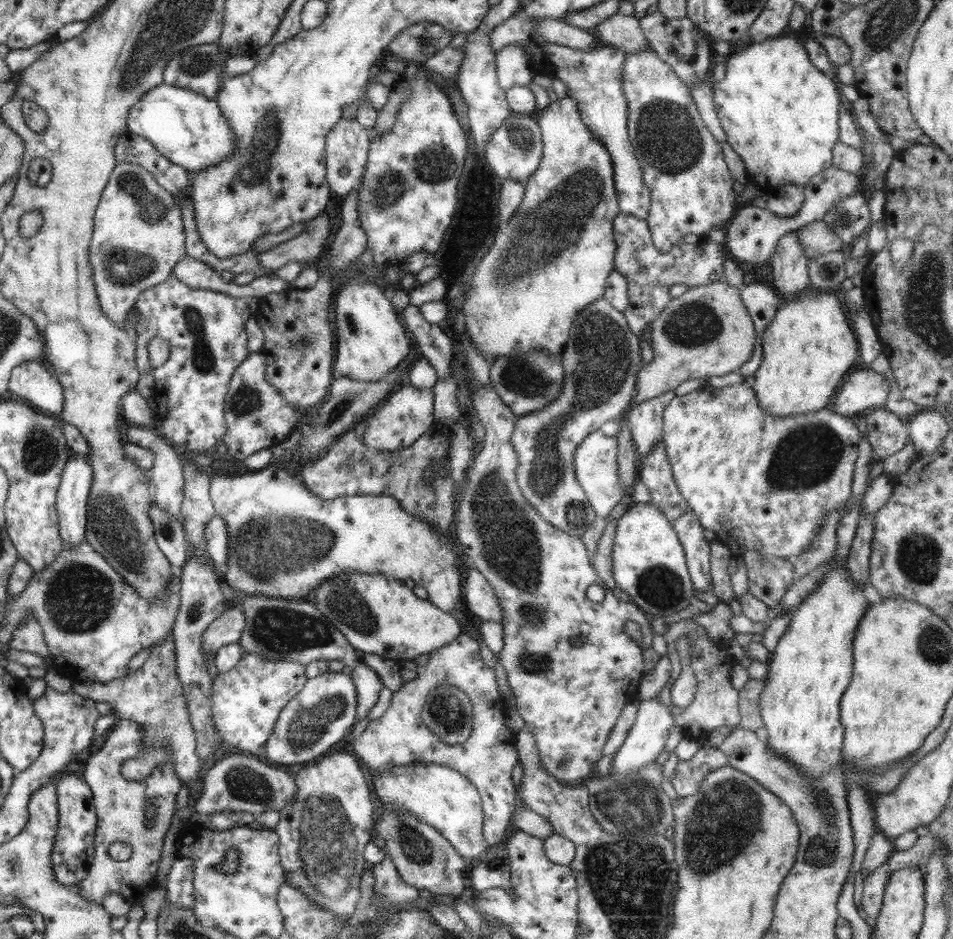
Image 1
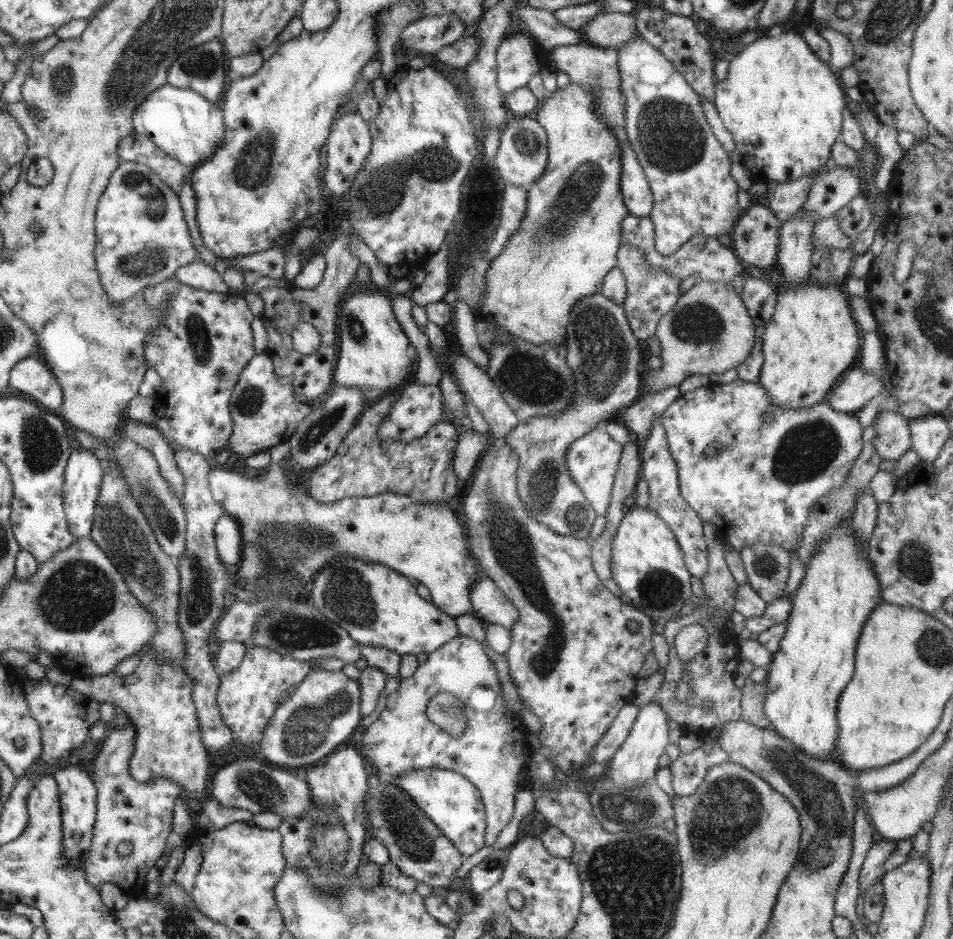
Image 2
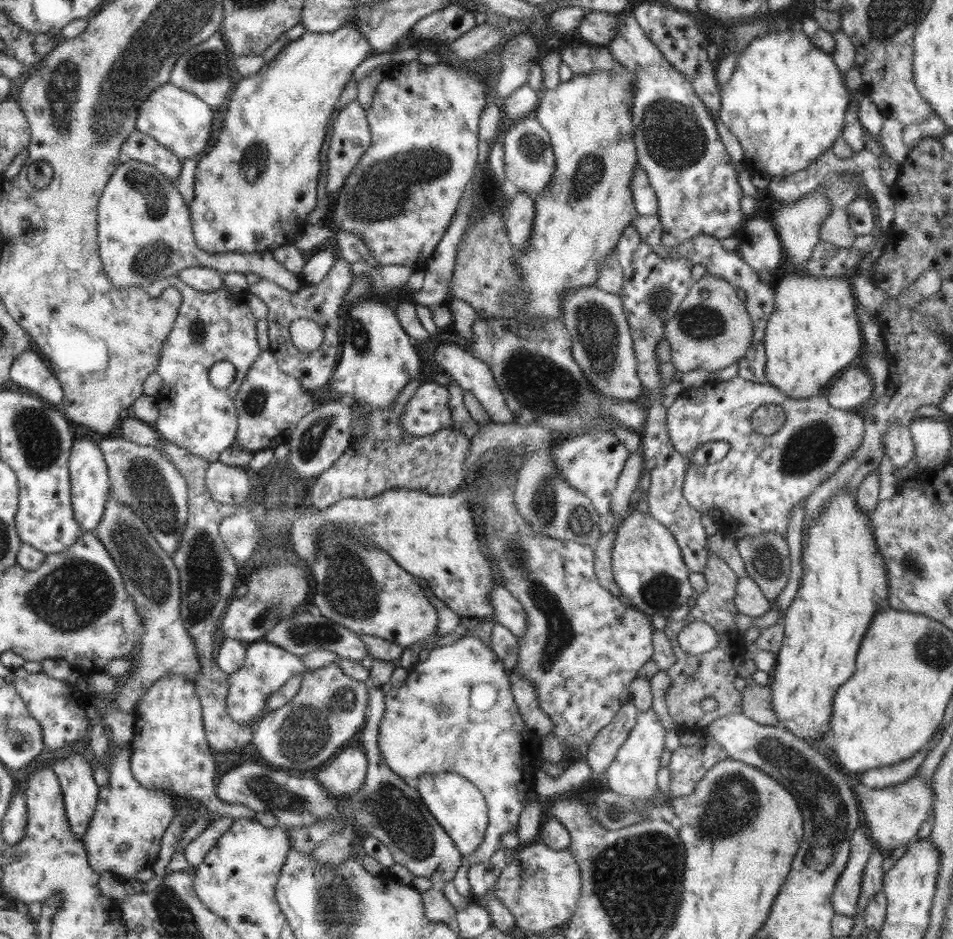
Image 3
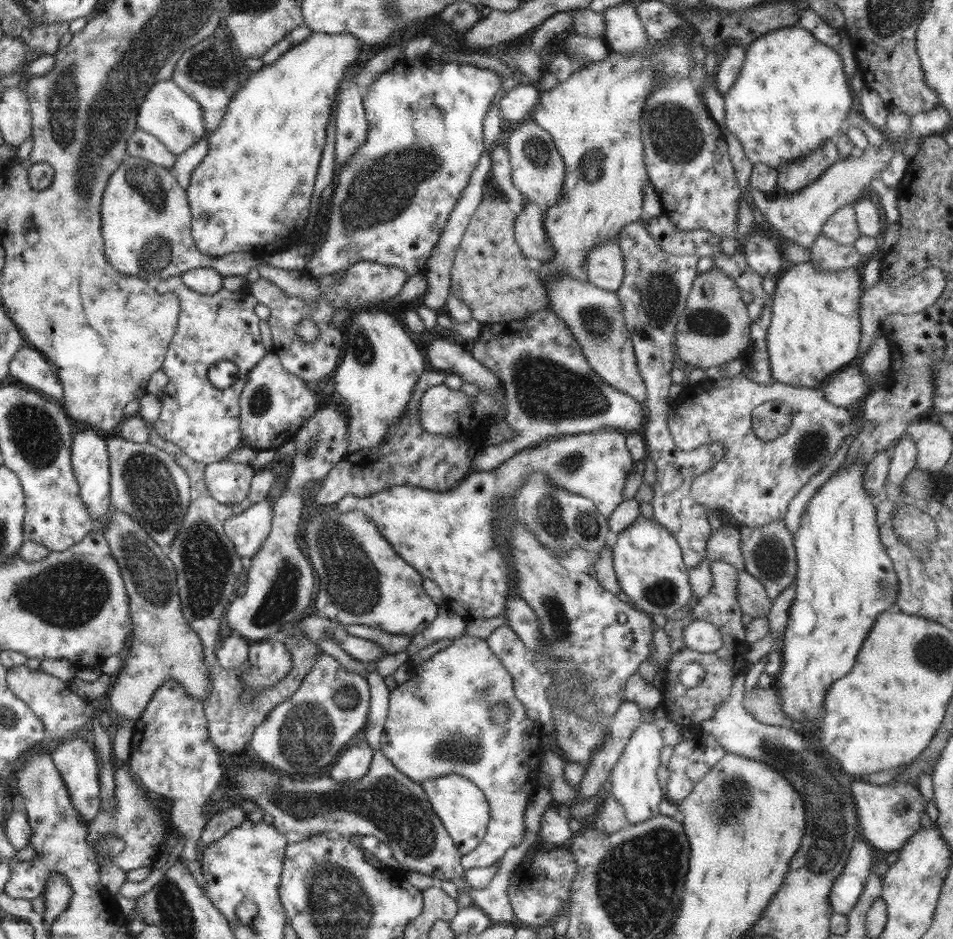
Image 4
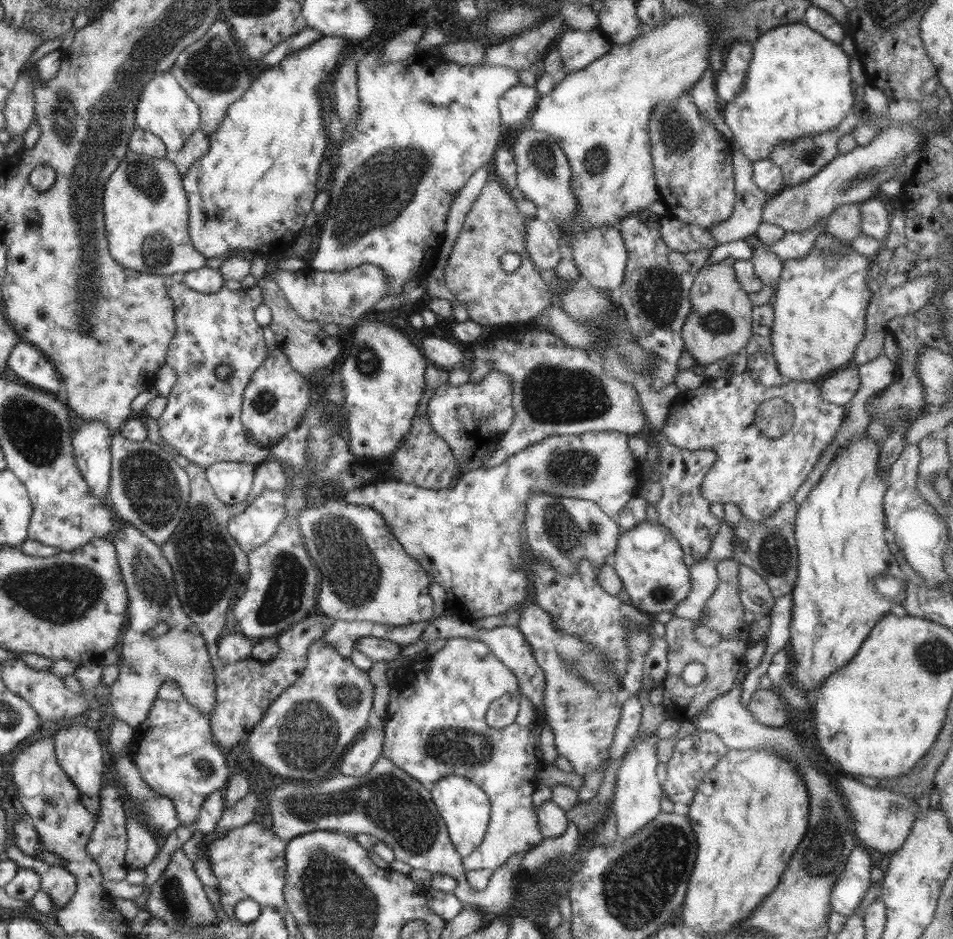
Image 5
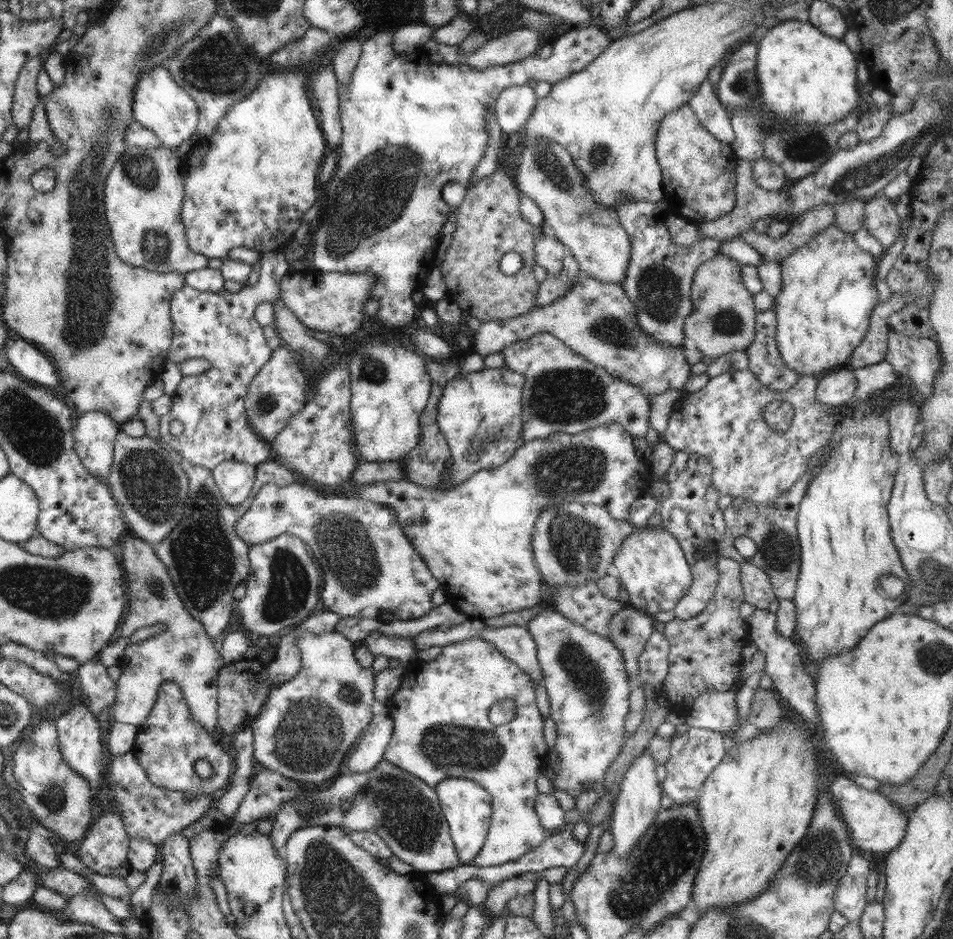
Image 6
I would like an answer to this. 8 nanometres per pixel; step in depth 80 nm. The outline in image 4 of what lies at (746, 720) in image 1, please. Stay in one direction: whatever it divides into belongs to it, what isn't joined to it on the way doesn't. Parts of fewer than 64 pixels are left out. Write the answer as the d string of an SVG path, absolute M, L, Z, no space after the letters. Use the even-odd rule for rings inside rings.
M756 687L745 693L743 700L744 709L758 722L771 726L788 726L779 695L775 687Z

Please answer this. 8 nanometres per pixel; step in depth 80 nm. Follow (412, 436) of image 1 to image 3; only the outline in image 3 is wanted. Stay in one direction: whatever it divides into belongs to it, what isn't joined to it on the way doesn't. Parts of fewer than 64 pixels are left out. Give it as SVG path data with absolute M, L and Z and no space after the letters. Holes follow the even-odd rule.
M434 381L420 385L399 418L399 425L412 436L424 436L440 429L454 429L446 386Z

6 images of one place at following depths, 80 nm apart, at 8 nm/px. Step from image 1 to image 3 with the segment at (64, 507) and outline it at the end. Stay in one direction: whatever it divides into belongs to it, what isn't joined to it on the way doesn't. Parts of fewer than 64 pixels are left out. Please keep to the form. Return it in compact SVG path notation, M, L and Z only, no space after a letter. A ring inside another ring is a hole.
M90 435L82 439L75 439L69 455L69 475L71 482L71 503L75 512L75 519L80 525L82 533L94 532L102 515L105 504L110 495L109 472L101 448Z

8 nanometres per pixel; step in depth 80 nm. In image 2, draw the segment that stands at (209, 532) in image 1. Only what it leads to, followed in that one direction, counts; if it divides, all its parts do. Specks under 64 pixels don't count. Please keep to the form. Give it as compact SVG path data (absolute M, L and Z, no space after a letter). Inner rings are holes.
M226 514L216 521L213 530L220 560L231 567L241 560L241 528L237 516Z

